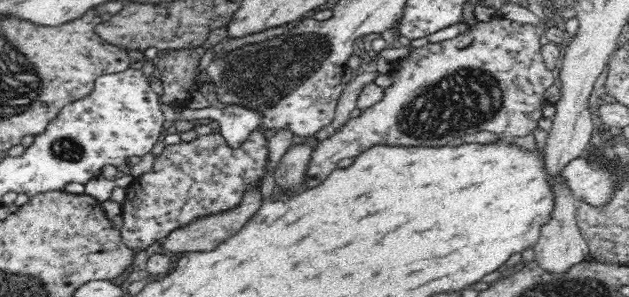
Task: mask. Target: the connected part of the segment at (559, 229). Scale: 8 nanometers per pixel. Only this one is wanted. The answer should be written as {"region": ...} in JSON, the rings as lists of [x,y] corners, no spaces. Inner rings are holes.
{"region":[[[560,183],[554,185],[554,193],[556,193],[556,207],[554,207],[554,215],[552,221],[546,223],[540,231],[540,239],[534,247],[535,262],[550,273],[566,273],[573,265],[584,261],[589,257],[589,247],[584,236],[576,225],[576,199],[572,197],[572,191],[568,187],[562,187]]]}

